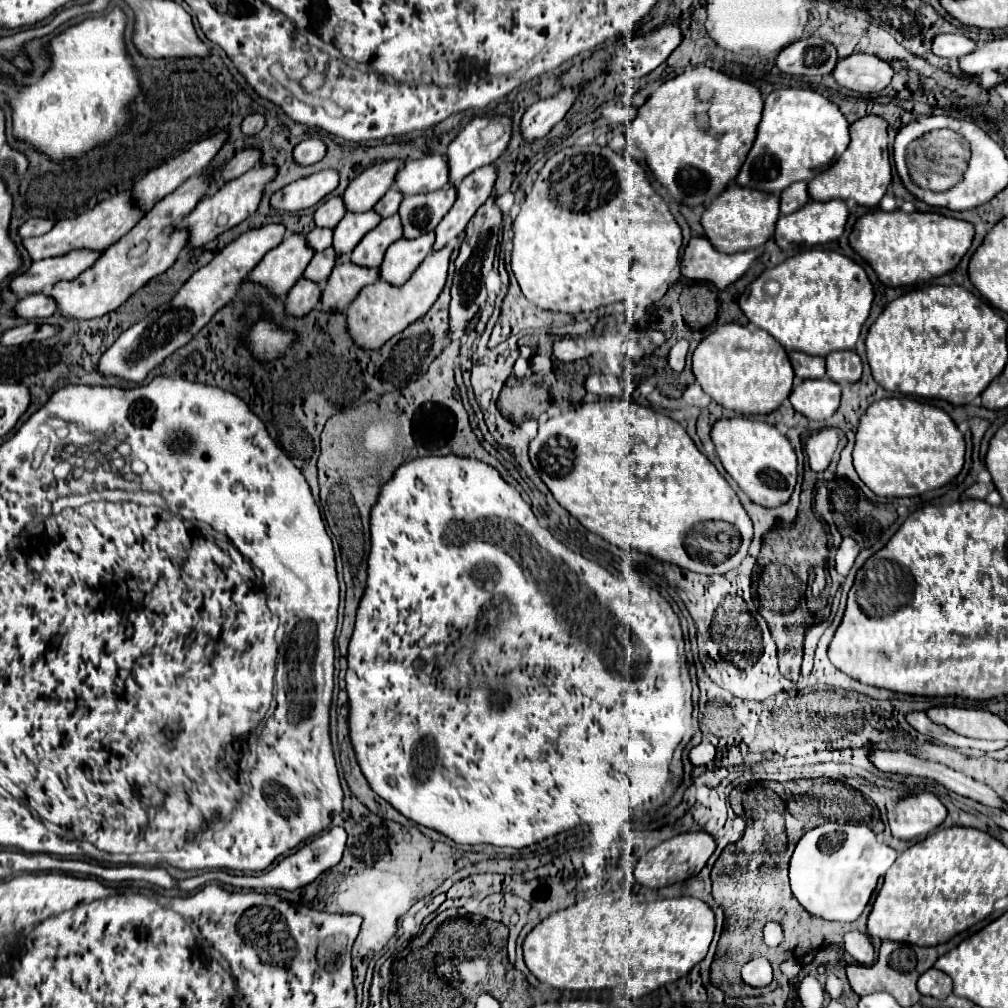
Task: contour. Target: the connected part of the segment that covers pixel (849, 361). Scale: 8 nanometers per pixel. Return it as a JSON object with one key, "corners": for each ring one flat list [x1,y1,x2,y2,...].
{"corners":[[840,350,826,356,826,376,836,384,858,382,862,376,862,362,854,350]]}

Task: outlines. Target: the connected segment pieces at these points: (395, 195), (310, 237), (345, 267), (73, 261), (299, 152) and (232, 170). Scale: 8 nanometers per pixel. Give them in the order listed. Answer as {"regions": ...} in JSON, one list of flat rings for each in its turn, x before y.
{"regions":[[[390,188,390,190,376,202,376,206,374,206,372,210,374,210,380,218,388,218,388,216,396,214,402,198,404,198,404,196,402,196,398,190,392,190,392,188]],[[314,228,312,232,306,234,306,246,312,248,314,252,322,252,332,246,332,230,320,230]],[[344,262,342,266,336,266,326,282,326,288,322,290,320,298,320,310,330,312,342,312,346,310,356,294,368,286,374,284,380,278,378,270,368,270,362,266,356,266,352,262]],[[76,250,76,254,66,254,64,258,46,258,32,262,28,270,10,280,8,288,16,296,48,292,56,282,76,278,86,270,86,266,92,266,92,260,98,256,100,254,92,254,90,250]],[[308,138,294,148,292,158,300,166,310,166,310,164,316,164,318,160,322,160,324,154,326,154,324,142,318,140,318,138]],[[242,150,242,152,238,152,234,158,230,158,230,160,222,166,220,178,222,178,224,182,228,182,228,180,234,180,234,178,242,176,244,172,248,172,250,168,256,166,256,162,260,160,260,156,262,156,262,154,260,154,258,150]]]}

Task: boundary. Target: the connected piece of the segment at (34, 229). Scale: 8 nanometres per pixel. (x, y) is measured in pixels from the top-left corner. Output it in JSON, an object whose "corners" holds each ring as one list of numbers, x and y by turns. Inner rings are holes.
{"corners":[[32,218,28,222,24,222,20,228,18,228,18,236,20,238,30,238,30,236,42,236,46,234,50,228,54,226,52,220,44,220,44,218]]}

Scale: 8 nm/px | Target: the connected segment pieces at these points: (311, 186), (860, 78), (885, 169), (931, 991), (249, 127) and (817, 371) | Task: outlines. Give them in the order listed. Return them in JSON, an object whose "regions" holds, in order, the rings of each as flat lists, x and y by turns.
{"regions":[[[322,170,312,176,300,178,282,190,274,192,270,198,270,206,284,212,298,212,318,204,324,196,328,196,338,186,336,170]],[[850,54,838,60,836,68,832,70,832,76,840,86,856,92,882,90,890,84,892,74,894,70,872,54]],[[864,116,850,124,850,144,844,154,824,172,820,172,814,180,808,182,808,194,816,202,828,202,834,198,840,200,856,200,862,206,876,208,880,198,886,194,886,188,892,182,890,158,888,158,888,134,886,120,880,116]],[[930,968,918,978,918,990,924,996,946,998,946,996,952,994,952,980,950,980,948,974,944,974,936,968]],[[250,114,250,116,246,116,246,118,242,120,242,126,240,126,240,130,242,130,244,134,248,134,248,136,260,132,262,128,264,128,264,116,262,116,262,114]],[[788,352,788,356,798,380,824,378,824,358,816,358,804,352]]]}

